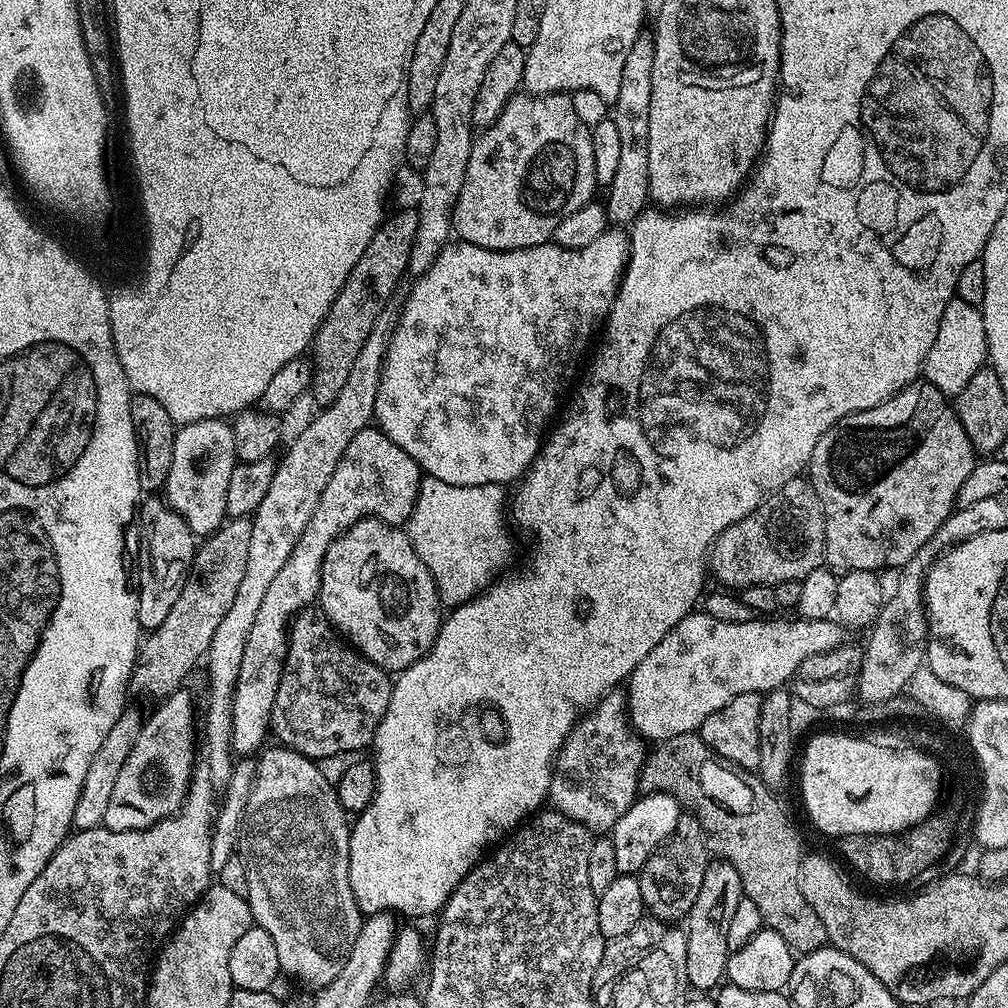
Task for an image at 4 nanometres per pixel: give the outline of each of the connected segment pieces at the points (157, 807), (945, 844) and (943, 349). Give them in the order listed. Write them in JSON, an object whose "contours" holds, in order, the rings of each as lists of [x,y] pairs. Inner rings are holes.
{"contours":[[[[179,690],[161,699],[155,705],[156,713],[143,721],[138,742],[134,742],[134,750],[130,750],[122,774],[118,774],[114,795],[106,806],[103,827],[115,832],[149,828],[184,805],[197,759],[196,732],[198,736],[198,720],[192,717],[192,696],[186,691]]],[[[935,812],[921,824],[904,832],[881,836],[845,836],[839,841],[840,852],[856,872],[861,872],[876,884],[908,884],[928,872],[952,848],[958,830],[952,827],[952,816],[938,816]]],[[[954,298],[946,310],[942,310],[942,322],[938,322],[934,346],[930,346],[930,354],[926,354],[923,379],[929,380],[945,396],[955,398],[962,386],[966,386],[970,378],[974,378],[974,374],[985,367],[987,359],[988,343],[983,311],[977,305]]]]}

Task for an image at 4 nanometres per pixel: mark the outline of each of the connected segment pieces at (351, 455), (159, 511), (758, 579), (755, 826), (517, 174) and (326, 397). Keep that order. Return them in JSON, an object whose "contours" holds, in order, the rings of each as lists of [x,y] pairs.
{"contours":[[[[379,427],[363,428],[358,434],[354,434],[350,446],[346,446],[346,454],[342,454],[334,474],[330,474],[330,482],[322,492],[318,510],[314,510],[314,518],[310,518],[306,530],[302,532],[302,538],[298,538],[298,546],[294,546],[290,558],[286,560],[286,566],[278,570],[273,584],[266,590],[262,606],[254,618],[254,623],[250,625],[250,635],[246,638],[246,651],[242,654],[242,666],[238,670],[236,690],[232,695],[232,751],[237,757],[248,758],[259,753],[265,747],[264,739],[269,739],[274,698],[278,698],[278,682],[282,682],[284,659],[288,653],[290,625],[296,615],[317,603],[322,578],[322,562],[326,558],[326,550],[346,529],[357,524],[359,520],[375,518],[387,524],[407,525],[416,505],[421,479],[422,473],[414,458],[410,458],[410,454],[406,454],[402,446],[394,446],[394,442],[390,442],[390,438],[386,438],[386,434],[381,432]]],[[[145,499],[138,508],[138,524],[139,520],[140,588],[138,587],[136,592],[138,602],[136,617],[141,629],[153,630],[162,626],[173,609],[174,602],[182,594],[183,584],[188,578],[196,556],[198,540],[190,526],[163,499]]],[[[799,476],[772,492],[746,518],[722,532],[712,546],[709,567],[732,590],[754,585],[776,587],[786,581],[803,581],[825,563],[825,514],[811,481]]],[[[696,732],[678,734],[669,740],[661,740],[656,748],[647,753],[644,768],[640,772],[640,792],[669,792],[679,802],[681,809],[687,810],[698,818],[702,830],[708,839],[708,851],[719,859],[728,861],[738,870],[742,878],[744,895],[754,902],[764,919],[764,927],[782,934],[792,947],[793,953],[807,954],[825,947],[829,943],[826,926],[822,926],[822,918],[814,914],[814,906],[806,902],[806,894],[802,894],[800,885],[800,836],[792,825],[790,817],[784,813],[784,808],[775,800],[773,789],[763,780],[753,778],[735,767],[729,766],[719,759],[715,752],[706,746],[706,742]]],[[[563,91],[549,92],[547,96],[534,96],[531,94],[517,94],[498,114],[498,118],[489,128],[483,129],[473,139],[470,150],[470,162],[466,166],[466,178],[462,190],[456,199],[456,205],[452,211],[452,230],[460,240],[465,240],[471,244],[482,246],[486,250],[498,250],[499,252],[509,252],[510,250],[522,250],[523,248],[533,248],[539,244],[547,244],[552,240],[554,230],[558,230],[558,222],[562,218],[570,218],[574,210],[586,206],[593,199],[592,196],[598,191],[596,175],[594,174],[594,146],[592,145],[592,130],[578,119],[578,113],[574,110],[574,102],[571,95]]],[[[415,207],[400,208],[396,213],[385,215],[379,230],[370,238],[370,246],[362,253],[362,258],[350,270],[338,298],[330,306],[326,318],[320,324],[316,336],[310,345],[310,364],[312,383],[310,396],[327,406],[338,398],[346,378],[350,378],[350,370],[366,346],[366,338],[374,326],[374,322],[384,309],[389,307],[392,295],[400,284],[400,279],[408,272],[410,250],[414,246],[414,238],[418,234],[419,211]]]]}

